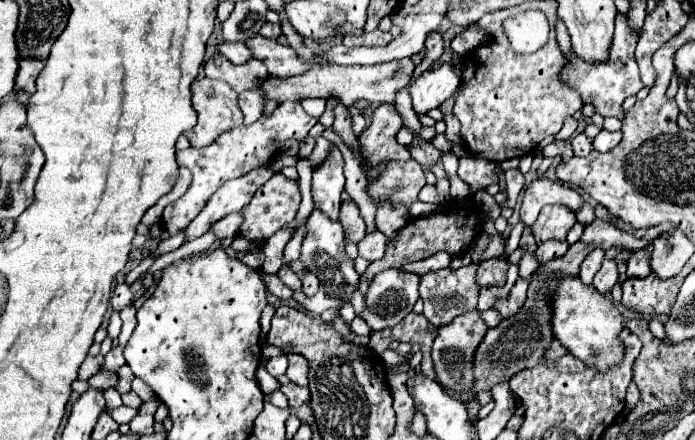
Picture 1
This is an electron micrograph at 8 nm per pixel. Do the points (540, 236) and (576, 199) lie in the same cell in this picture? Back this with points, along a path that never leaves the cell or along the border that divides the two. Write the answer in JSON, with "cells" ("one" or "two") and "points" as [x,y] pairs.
{"cells":"two","points":[[531,227],[538,219],[538,216],[540,216],[540,212],[549,205],[564,205],[566,208],[569,208],[569,211],[575,213]]}

